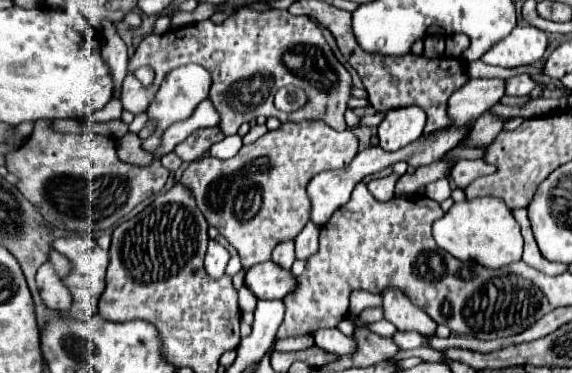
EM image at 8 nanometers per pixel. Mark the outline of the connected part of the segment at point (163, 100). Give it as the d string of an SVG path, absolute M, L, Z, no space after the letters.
M186 64L186 66L180 66L180 68L174 68L162 82L156 98L152 100L152 104L148 106L148 120L152 120L156 124L152 136L148 136L144 142L142 142L142 148L148 152L148 154L156 154L158 148L162 146L162 134L168 126L172 126L174 122L180 122L180 120L186 120L190 118L190 114L194 114L196 106L208 98L208 92L210 92L210 74L198 66L198 64Z

